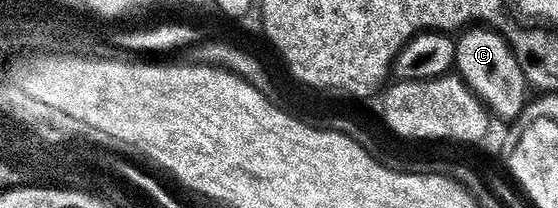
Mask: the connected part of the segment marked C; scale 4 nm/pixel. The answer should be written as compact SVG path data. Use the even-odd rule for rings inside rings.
M474 25L456 40L457 62L456 74L482 103L489 108L494 116L501 119L520 120L531 99L531 88L525 80L521 62L513 52L513 44L508 38L501 36L500 30L488 25Z

